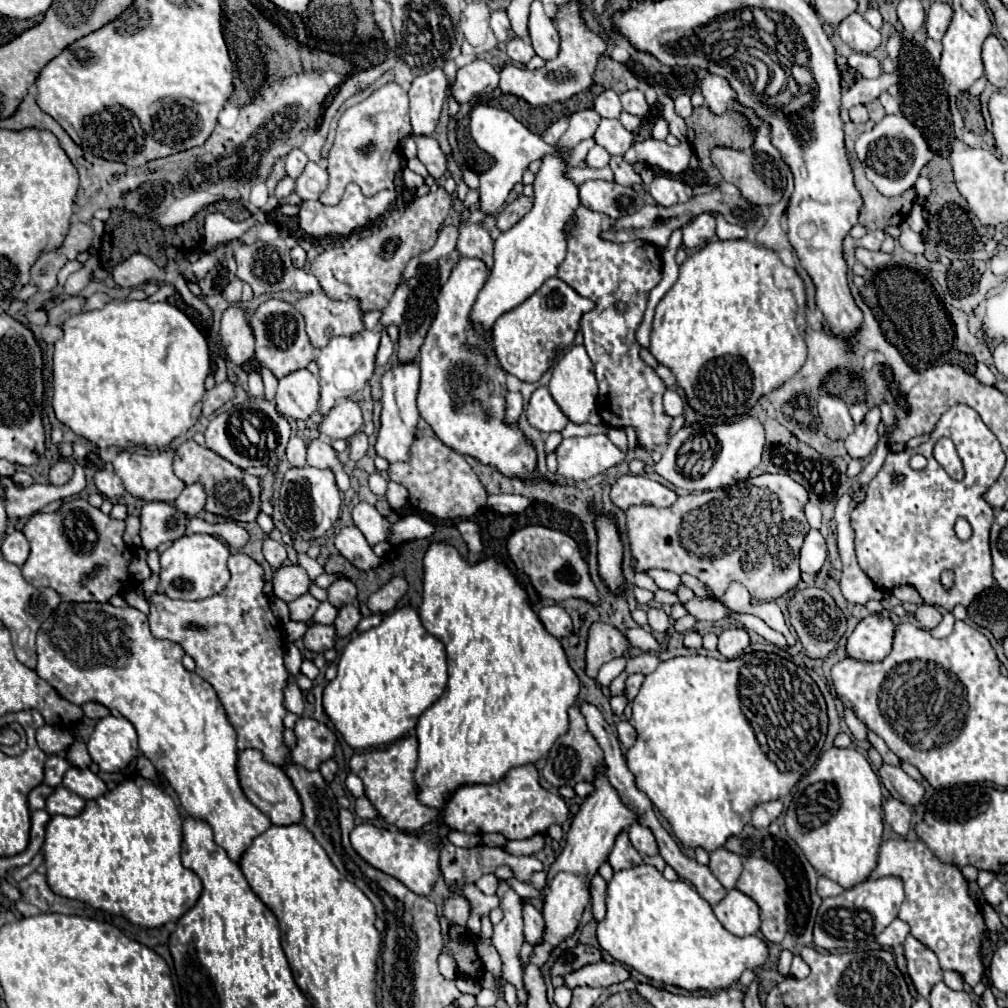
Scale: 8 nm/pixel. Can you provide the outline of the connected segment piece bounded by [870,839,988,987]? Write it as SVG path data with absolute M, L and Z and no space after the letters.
M890 839L880 845L880 859L870 879L884 875L904 879L906 899L898 917L910 925L910 933L918 941L938 955L940 967L958 971L970 987L980 983L984 975L982 941L988 933L988 927L984 925L978 903L968 895L968 881L964 879L960 867L942 863L922 841Z

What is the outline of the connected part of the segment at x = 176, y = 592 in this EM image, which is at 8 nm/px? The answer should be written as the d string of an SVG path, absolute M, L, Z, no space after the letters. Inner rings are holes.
M214 535L180 537L178 541L174 541L170 549L166 549L160 555L162 593L168 595L170 599L190 599L190 601L206 599L220 593L230 579L230 573L226 567L228 557L230 557L228 545Z

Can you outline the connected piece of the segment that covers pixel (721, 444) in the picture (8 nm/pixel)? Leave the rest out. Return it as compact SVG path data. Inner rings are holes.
M744 415L740 417L736 423L730 423L730 425L716 425L712 427L712 435L716 437L716 443L718 443L718 455L714 459L714 465L712 469L702 475L700 479L690 479L690 477L684 477L682 471L678 469L676 465L676 457L678 457L678 449L682 447L682 443L688 439L686 433L694 433L694 427L682 427L668 443L662 459L656 463L656 465L646 465L645 472L658 473L662 475L666 481L670 481L672 485L680 487L680 489L686 489L686 491L706 491L706 489L720 489L720 487L728 487L728 485L734 485L734 483L740 483L740 481L746 481L750 471L756 469L760 465L760 459L762 459L762 449L764 449L764 427L758 419L750 417L750 415Z

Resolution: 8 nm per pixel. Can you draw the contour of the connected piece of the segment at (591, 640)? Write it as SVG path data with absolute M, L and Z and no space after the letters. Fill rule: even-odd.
M596 621L588 629L588 645L586 645L586 675L596 677L598 669L614 657L626 655L628 641L626 637L612 625Z

